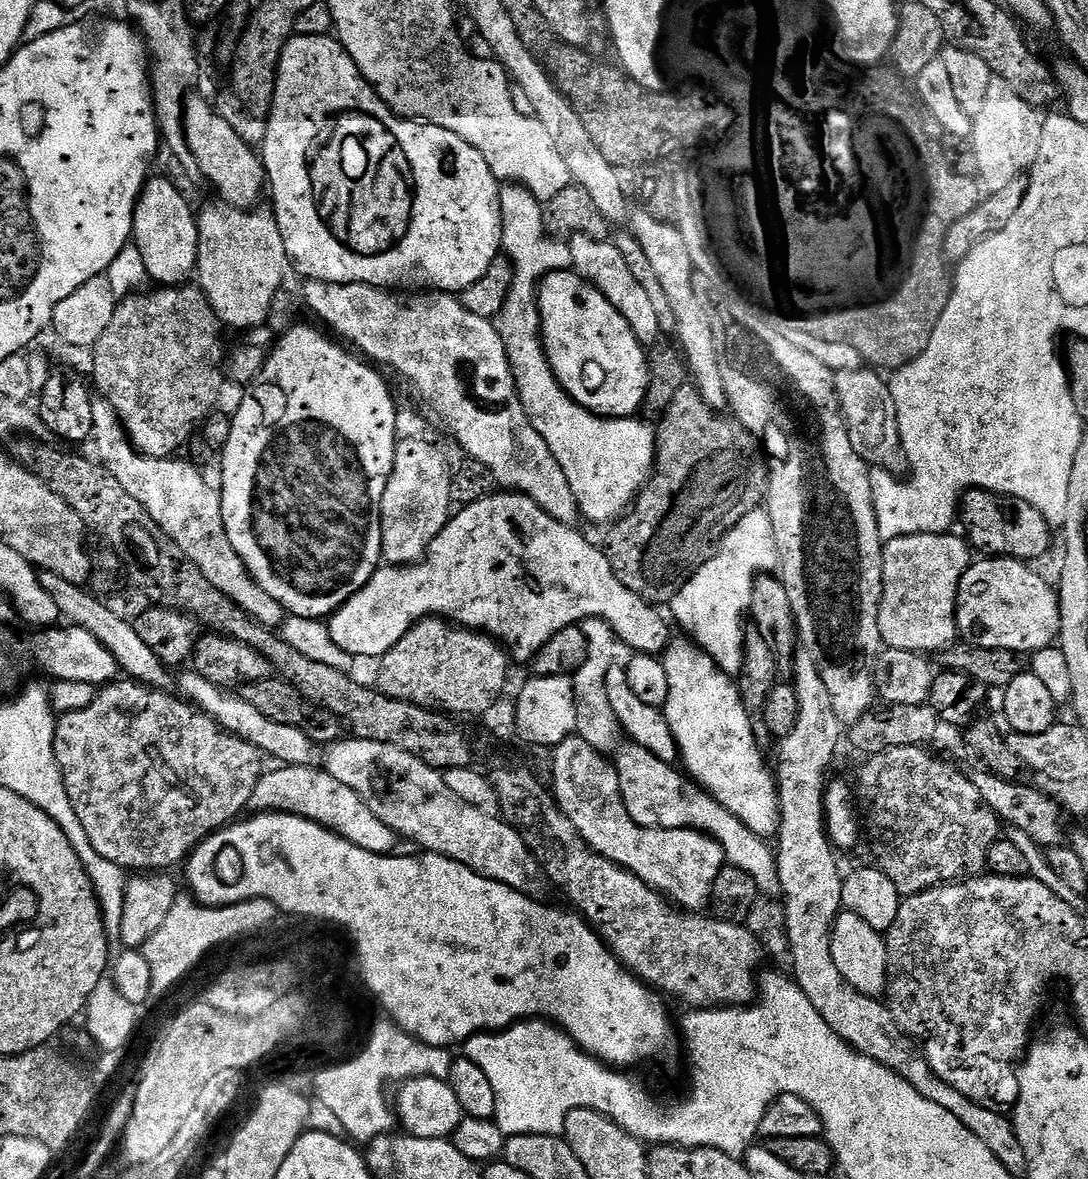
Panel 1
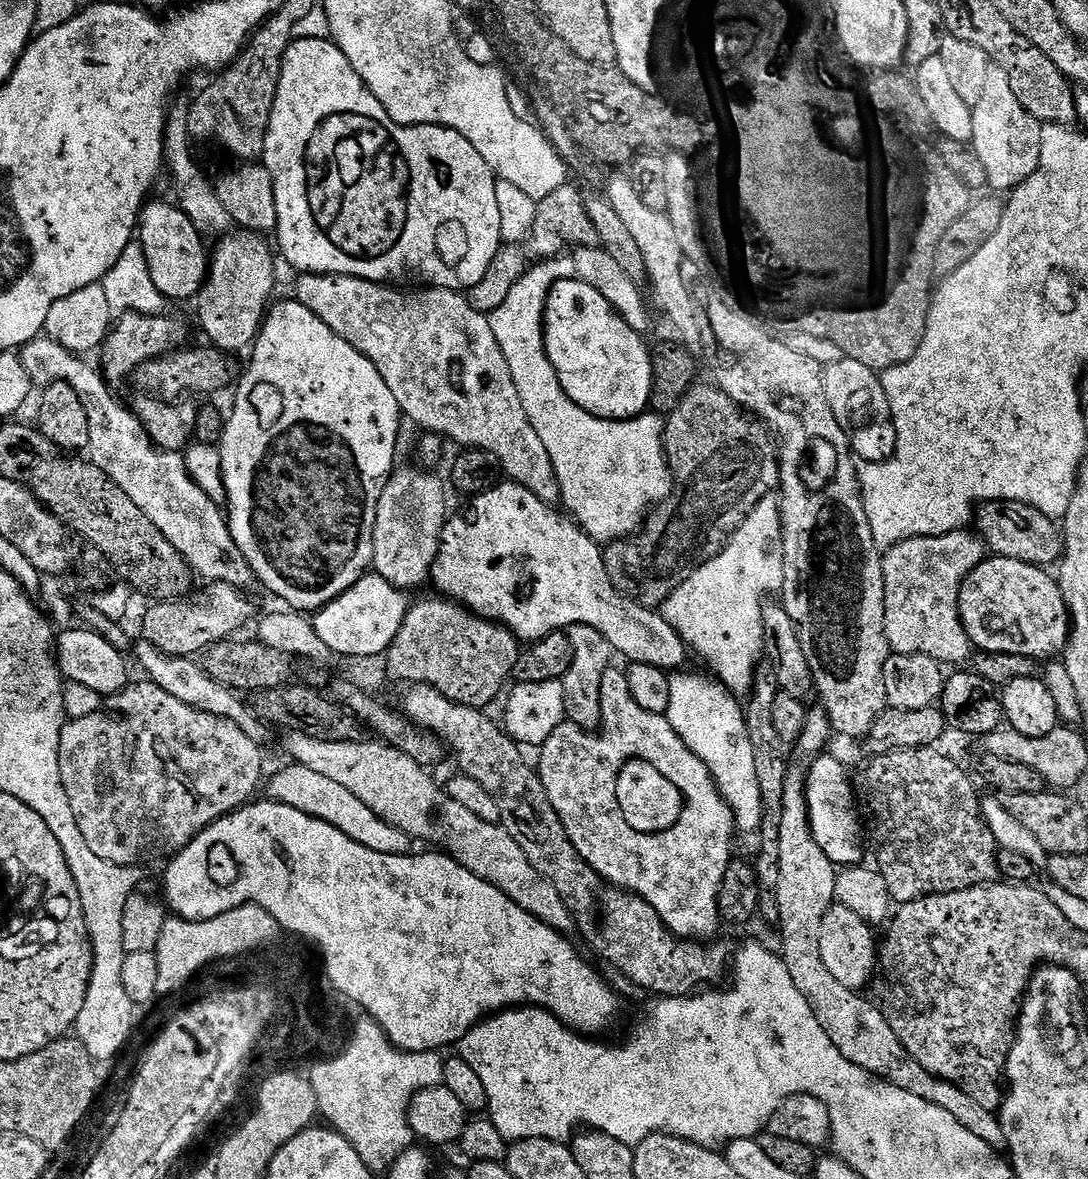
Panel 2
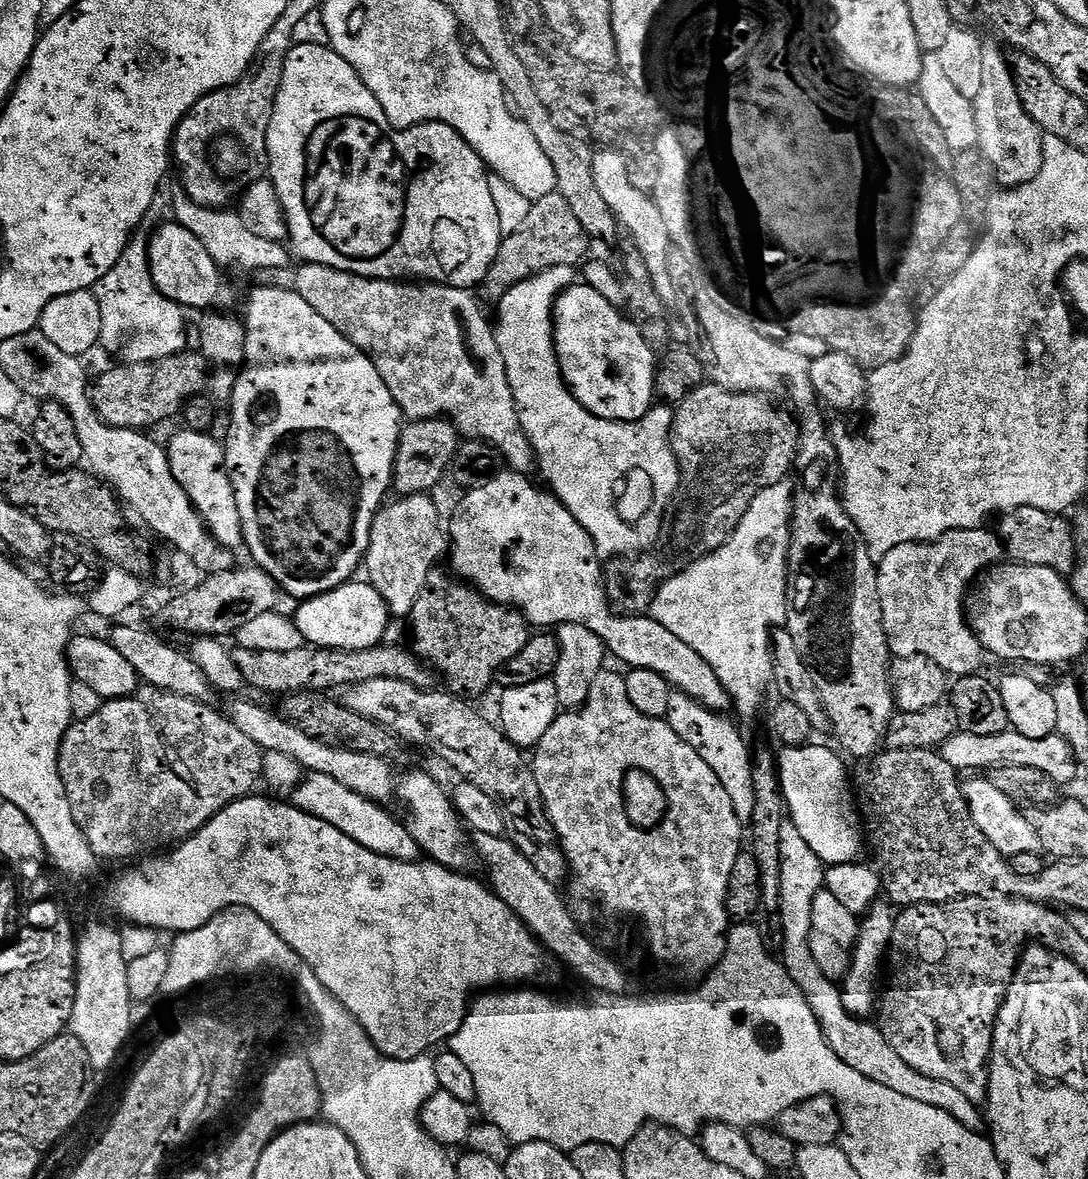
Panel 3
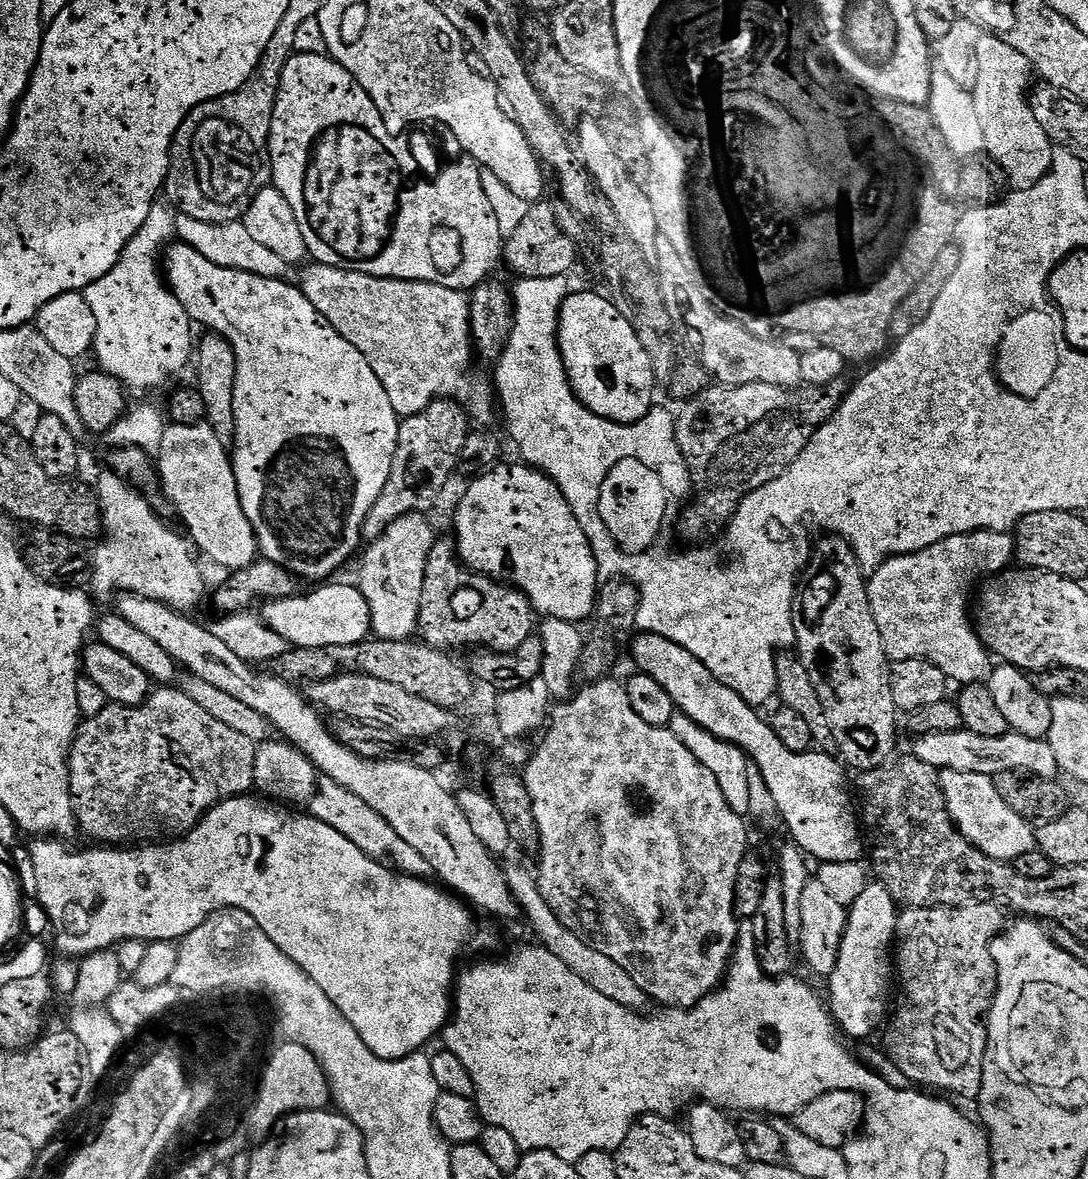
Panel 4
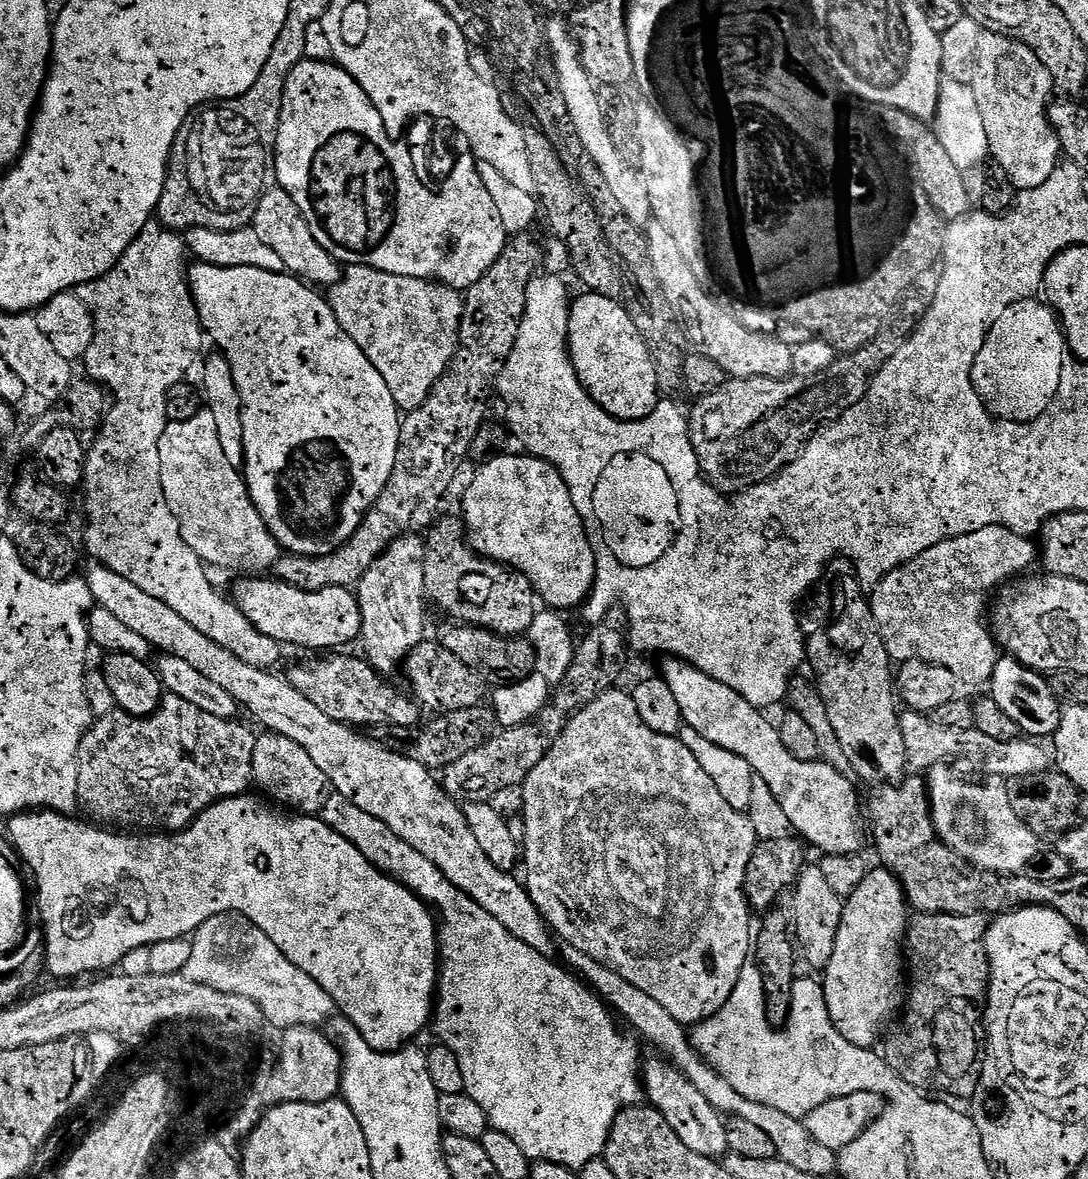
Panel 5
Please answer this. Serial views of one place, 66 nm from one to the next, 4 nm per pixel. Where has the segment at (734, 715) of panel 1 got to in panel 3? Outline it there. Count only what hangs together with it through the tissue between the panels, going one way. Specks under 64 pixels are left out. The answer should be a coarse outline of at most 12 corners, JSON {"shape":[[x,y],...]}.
{"shape":[[673,691],[669,726],[718,774],[742,822],[752,758],[728,721]]}

